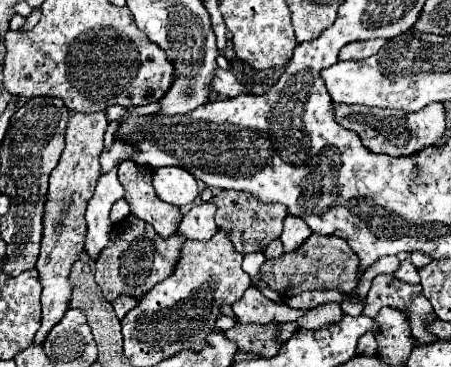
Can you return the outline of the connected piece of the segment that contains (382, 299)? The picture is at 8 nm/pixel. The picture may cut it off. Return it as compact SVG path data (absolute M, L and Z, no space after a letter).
M390 275L374 277L362 313L374 319L384 305L408 315L414 337L420 337L422 343L432 341L432 335L428 335L426 331L426 321L430 315L434 315L434 309L424 297L420 285L402 283L398 279L392 279Z

